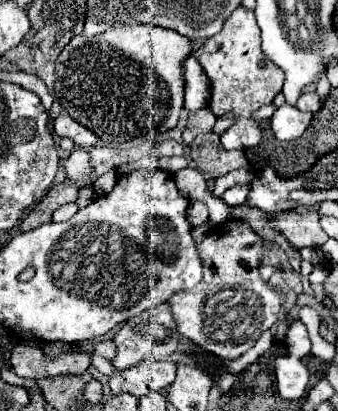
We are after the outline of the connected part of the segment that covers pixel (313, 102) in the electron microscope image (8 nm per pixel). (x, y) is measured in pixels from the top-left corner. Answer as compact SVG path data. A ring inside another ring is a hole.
M314 90L302 92L300 98L298 98L298 102L296 102L296 106L298 106L300 110L304 110L304 112L312 112L312 114L314 114L318 108L321 108L318 92L314 92Z

